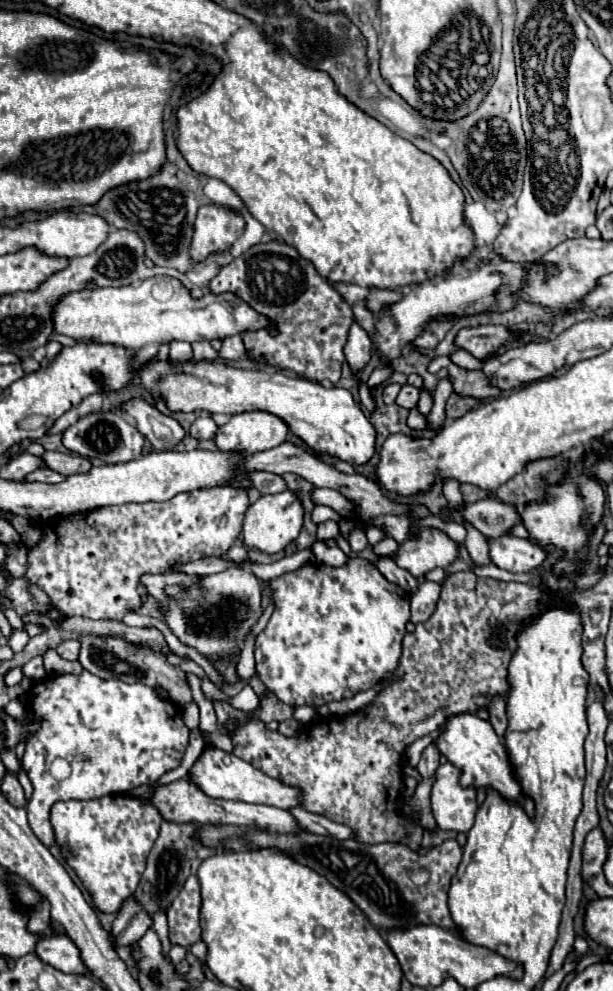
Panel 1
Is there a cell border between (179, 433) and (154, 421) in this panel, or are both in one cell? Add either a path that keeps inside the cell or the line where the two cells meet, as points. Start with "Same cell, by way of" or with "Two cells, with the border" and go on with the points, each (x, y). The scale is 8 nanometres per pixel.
Same cell, by way of (176, 429), (167, 421)

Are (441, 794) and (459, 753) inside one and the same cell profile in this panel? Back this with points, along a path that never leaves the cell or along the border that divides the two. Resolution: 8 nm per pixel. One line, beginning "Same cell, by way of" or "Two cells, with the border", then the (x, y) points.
Two cells, with the border (443, 760), (449, 761), (451, 764), (454, 764), (457, 768), (459, 768), (459, 770), (461, 771), (460, 783), (465, 788), (473, 787), (476, 789)

